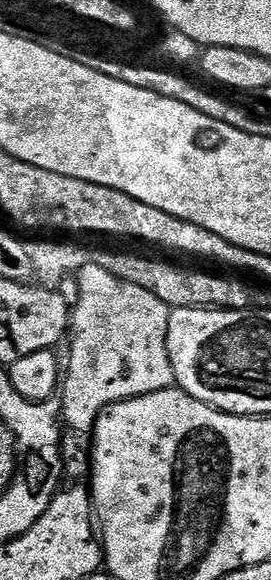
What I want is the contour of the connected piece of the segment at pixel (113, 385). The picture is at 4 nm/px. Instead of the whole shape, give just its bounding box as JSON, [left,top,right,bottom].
[60,261,175,435]

